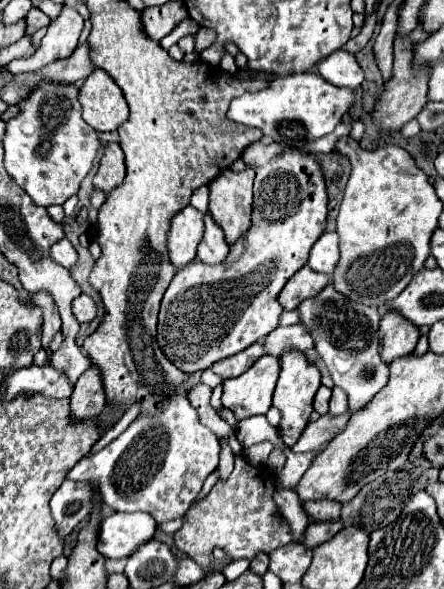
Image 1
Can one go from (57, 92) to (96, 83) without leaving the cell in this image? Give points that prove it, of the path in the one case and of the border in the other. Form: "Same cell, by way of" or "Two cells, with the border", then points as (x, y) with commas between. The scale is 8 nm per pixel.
Two cells, with the border (79, 89), (82, 117), (92, 129), (99, 132)

